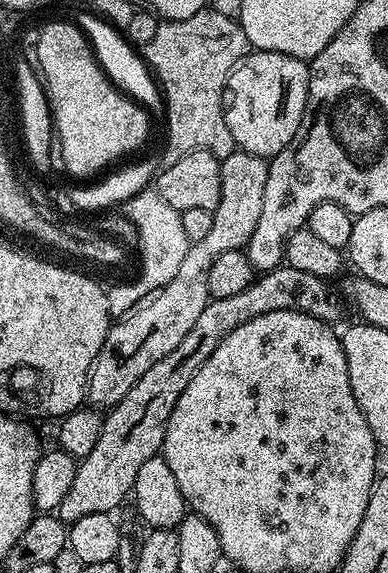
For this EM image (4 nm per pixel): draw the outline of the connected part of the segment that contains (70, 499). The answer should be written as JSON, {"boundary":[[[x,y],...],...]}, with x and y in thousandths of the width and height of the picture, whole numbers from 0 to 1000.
{"boundary":[[[727,459],[716,469],[673,476],[634,504],[616,508],[616,515],[539,524],[513,558],[492,578],[482,578],[472,599],[461,599],[441,620],[420,620],[420,627],[410,627],[410,634],[381,644],[369,661],[317,689],[312,702],[268,723],[255,768],[235,794],[206,799],[191,817],[183,850],[173,864],[162,864],[162,878],[152,878],[144,901],[186,913],[214,906],[214,899],[302,892],[291,888],[307,887],[340,862],[348,829],[358,829],[369,808],[418,789],[430,738],[441,731],[441,717],[451,717],[451,703],[461,703],[461,689],[482,682],[482,668],[492,668],[492,661],[503,661],[503,647],[544,627],[554,606],[564,606],[606,571],[637,564],[637,557],[657,557],[657,550],[688,550],[688,543],[771,543],[825,560],[869,564],[884,525],[861,506],[861,513],[848,506],[848,497],[840,485],[791,480],[791,473],[771,473],[771,466]]]}

